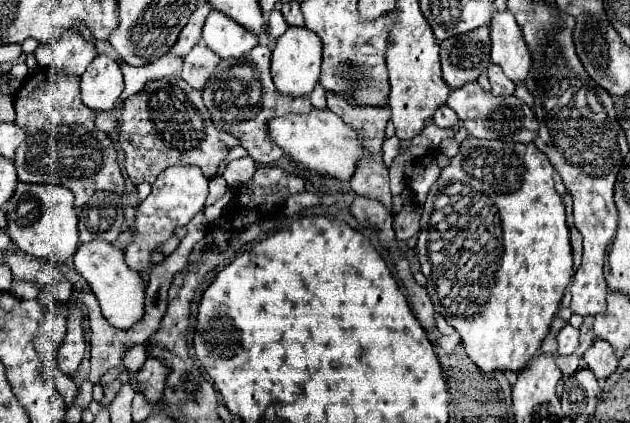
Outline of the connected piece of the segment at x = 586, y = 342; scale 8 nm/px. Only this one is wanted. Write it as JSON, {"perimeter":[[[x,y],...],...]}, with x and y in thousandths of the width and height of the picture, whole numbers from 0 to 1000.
{"perimeter":[[[930,747],[927,761],[924,761],[924,771],[921,771],[921,813],[917,813],[914,832],[911,832],[914,842],[924,842],[924,837],[940,818],[940,809],[943,809],[940,761],[943,761],[943,752],[940,752],[940,747]]]}

